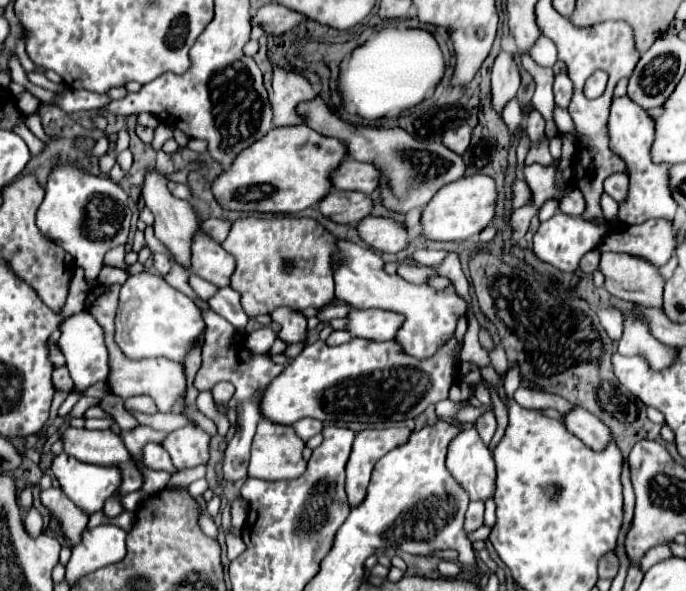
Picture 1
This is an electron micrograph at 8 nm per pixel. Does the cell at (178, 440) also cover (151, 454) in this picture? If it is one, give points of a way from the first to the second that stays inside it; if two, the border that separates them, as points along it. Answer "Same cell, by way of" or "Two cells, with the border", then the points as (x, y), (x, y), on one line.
Two cells, with the border (160, 445), (162, 446), (162, 450), (165, 450), (167, 451), (167, 453), (169, 453), (173, 465), (178, 470)

